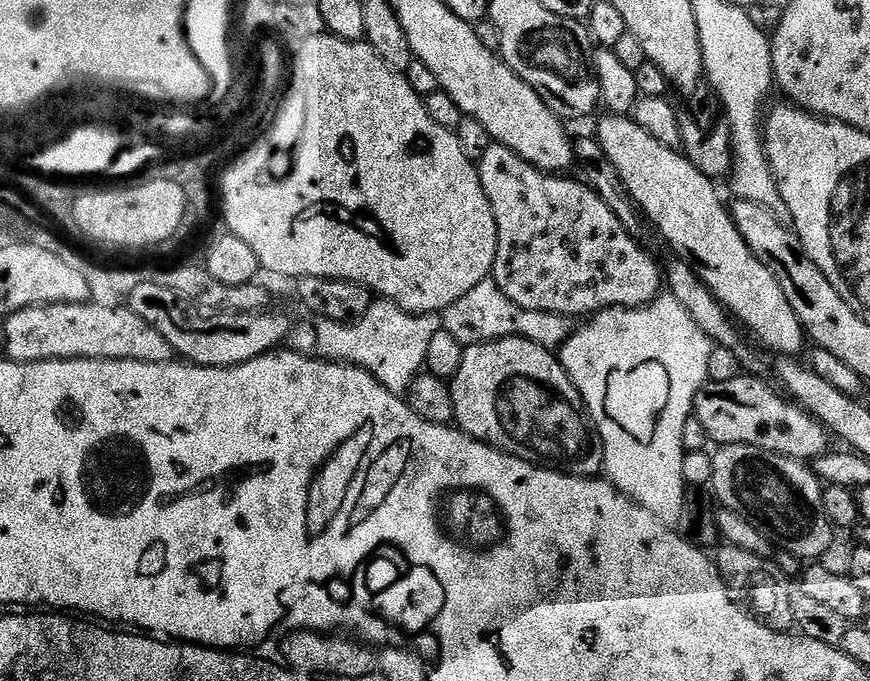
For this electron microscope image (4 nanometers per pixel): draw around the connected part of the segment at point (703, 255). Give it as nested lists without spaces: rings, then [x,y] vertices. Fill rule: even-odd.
[[[608,114],[600,124],[600,129],[594,132],[600,141],[602,150],[606,150],[606,158],[614,162],[614,170],[624,183],[624,189],[635,202],[637,208],[646,217],[647,223],[654,226],[664,235],[664,240],[673,248],[675,255],[684,260],[706,282],[708,289],[714,293],[716,299],[728,309],[729,313],[745,329],[749,328],[766,347],[772,352],[781,352],[784,358],[799,357],[799,352],[806,345],[806,333],[800,325],[800,319],[794,314],[794,306],[786,302],[786,294],[782,294],[782,286],[778,286],[778,278],[754,258],[750,246],[738,234],[738,226],[734,226],[731,211],[720,201],[716,193],[717,185],[706,174],[702,174],[694,167],[683,151],[662,146],[655,138],[650,138],[642,126],[624,114]]]

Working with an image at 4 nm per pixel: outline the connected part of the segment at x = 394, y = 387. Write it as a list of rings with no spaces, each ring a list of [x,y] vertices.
[[[377,299],[352,324],[343,324],[333,320],[317,319],[316,349],[317,357],[334,360],[337,364],[353,364],[369,372],[386,390],[397,394],[407,393],[414,378],[425,371],[426,349],[434,334],[442,330],[442,320],[439,315],[416,316],[413,312],[402,310],[389,300]]]

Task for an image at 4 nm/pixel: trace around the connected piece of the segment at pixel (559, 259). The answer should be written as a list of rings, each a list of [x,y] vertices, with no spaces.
[[[495,142],[482,154],[478,167],[482,190],[486,190],[498,226],[498,250],[491,279],[510,302],[518,302],[526,310],[588,318],[605,308],[645,308],[661,295],[661,265],[656,265],[655,258],[643,248],[645,245],[630,235],[626,226],[618,222],[618,214],[587,184],[579,179],[567,180],[564,174],[544,172]]]

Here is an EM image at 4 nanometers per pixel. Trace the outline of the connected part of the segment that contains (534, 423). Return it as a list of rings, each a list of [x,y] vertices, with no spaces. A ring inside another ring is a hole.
[[[521,336],[491,340],[465,347],[462,366],[451,381],[455,423],[461,432],[494,446],[514,458],[522,458],[541,468],[553,468],[567,476],[596,478],[604,472],[604,447],[596,425],[592,423],[580,392],[572,384],[559,359],[549,349]]]

